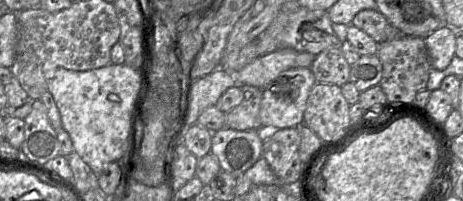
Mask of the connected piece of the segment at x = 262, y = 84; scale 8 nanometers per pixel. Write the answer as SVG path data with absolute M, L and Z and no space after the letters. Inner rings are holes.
M281 48L256 57L237 73L236 82L264 89L285 70L299 67L310 68L316 55L292 48Z

